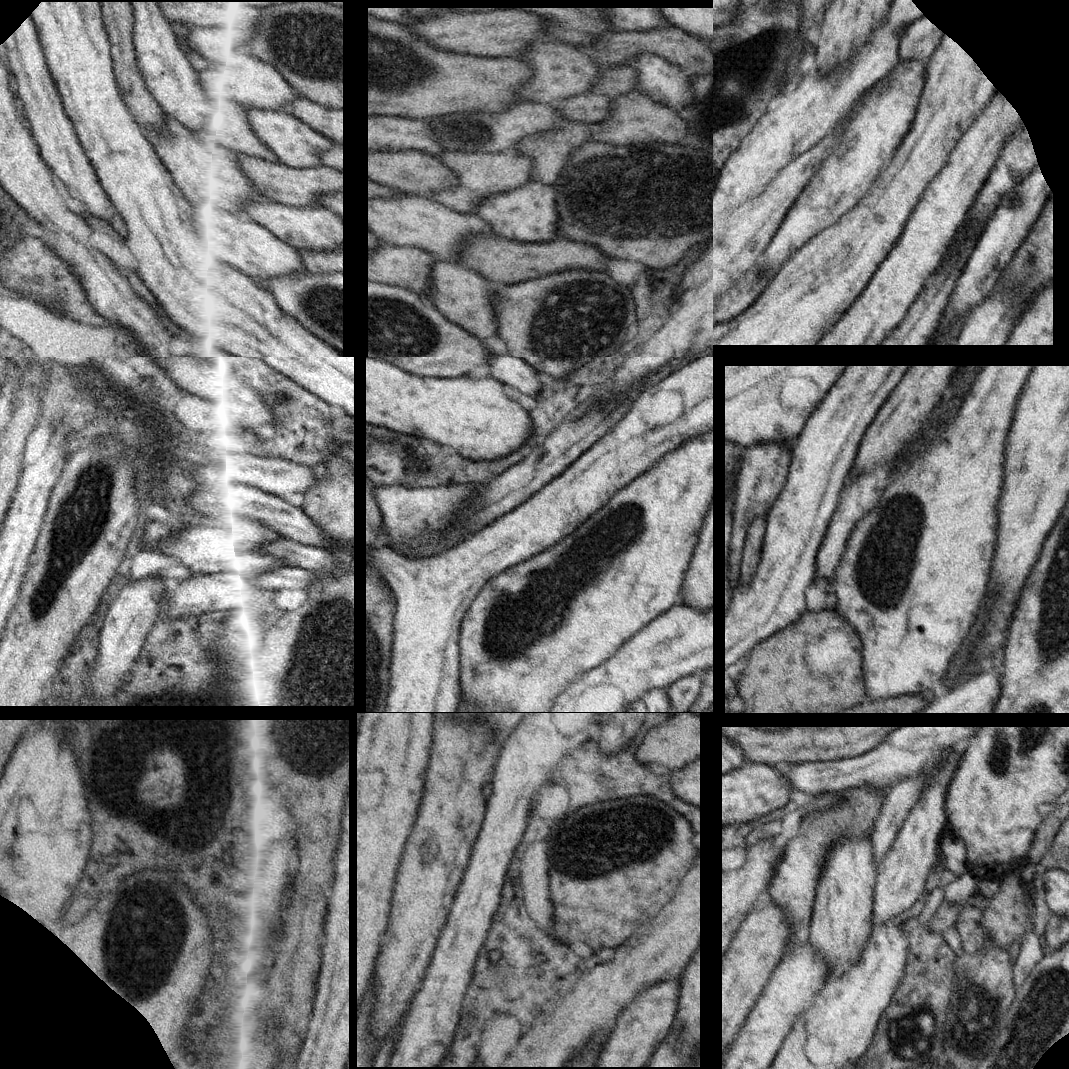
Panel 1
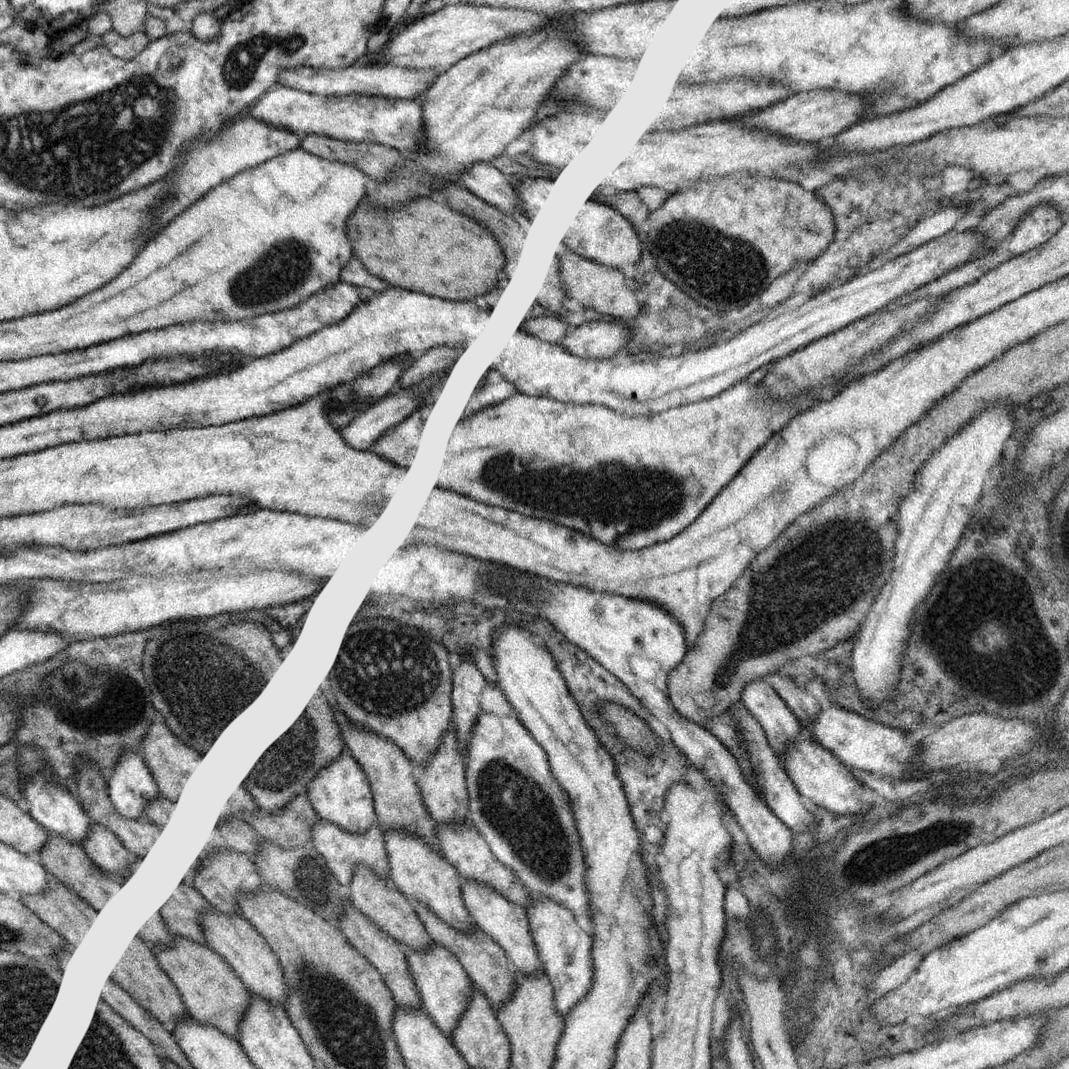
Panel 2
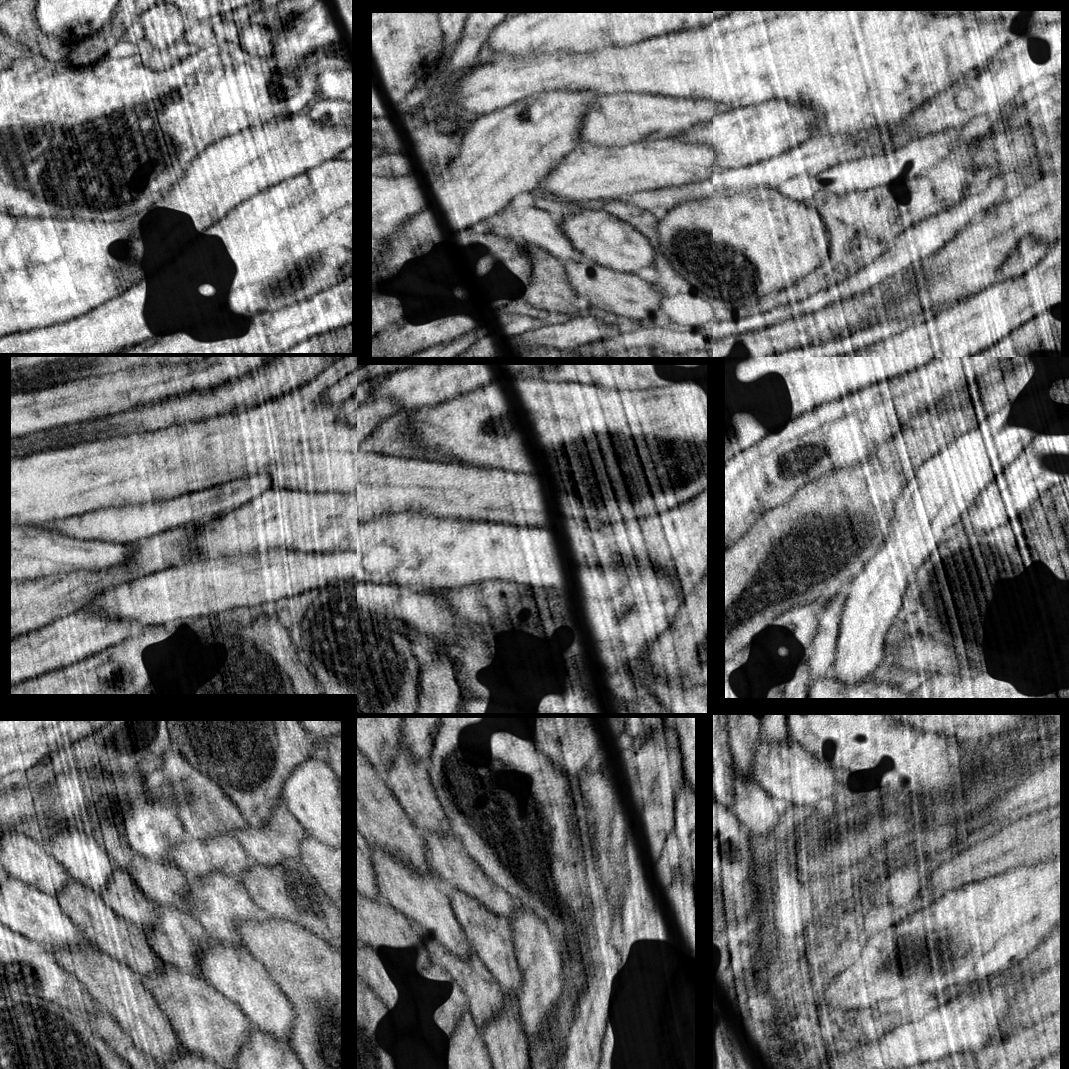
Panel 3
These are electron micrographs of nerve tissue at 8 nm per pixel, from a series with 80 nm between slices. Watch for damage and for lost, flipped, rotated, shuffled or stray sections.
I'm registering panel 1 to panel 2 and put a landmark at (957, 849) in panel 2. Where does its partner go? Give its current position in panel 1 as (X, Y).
(27, 589)

